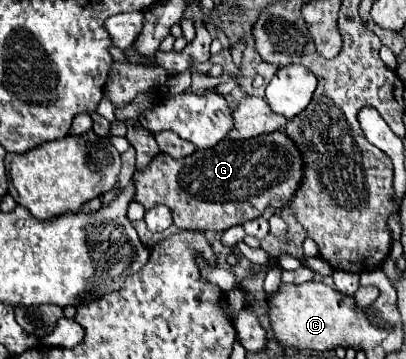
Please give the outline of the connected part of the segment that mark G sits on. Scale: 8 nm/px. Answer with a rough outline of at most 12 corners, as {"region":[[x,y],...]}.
{"region":[[284,131],[134,171],[132,201],[226,231],[304,179]]}

